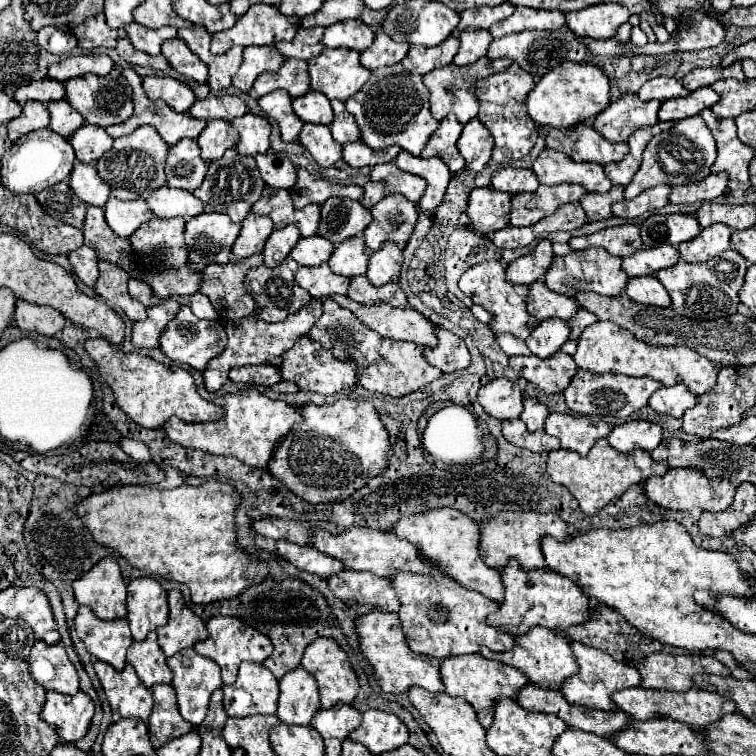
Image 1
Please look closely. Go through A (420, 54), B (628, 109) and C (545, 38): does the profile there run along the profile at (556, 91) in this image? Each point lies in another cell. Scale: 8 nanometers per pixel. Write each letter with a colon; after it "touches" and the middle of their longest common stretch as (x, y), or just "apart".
A: apart
B: touches (602, 110)
C: touches (562, 63)

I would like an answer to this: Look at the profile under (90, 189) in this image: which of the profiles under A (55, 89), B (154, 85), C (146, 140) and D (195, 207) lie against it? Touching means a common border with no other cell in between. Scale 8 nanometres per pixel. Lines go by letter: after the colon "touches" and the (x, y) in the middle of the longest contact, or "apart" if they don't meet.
A: apart
B: apart
C: touches (101, 179)
D: apart

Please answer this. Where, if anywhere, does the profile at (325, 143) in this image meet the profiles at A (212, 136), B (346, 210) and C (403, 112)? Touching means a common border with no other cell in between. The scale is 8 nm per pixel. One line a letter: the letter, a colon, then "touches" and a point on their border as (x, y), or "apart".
A: apart
B: apart
C: apart

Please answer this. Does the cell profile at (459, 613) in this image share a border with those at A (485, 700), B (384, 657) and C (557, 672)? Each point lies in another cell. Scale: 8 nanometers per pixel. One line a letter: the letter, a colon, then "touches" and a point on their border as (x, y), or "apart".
A: touches (459, 655)
B: touches (408, 645)
C: touches (497, 651)

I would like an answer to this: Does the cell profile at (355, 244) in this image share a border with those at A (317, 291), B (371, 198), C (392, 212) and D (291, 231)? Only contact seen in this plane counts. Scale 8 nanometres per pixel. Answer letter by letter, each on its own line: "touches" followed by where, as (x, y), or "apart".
A: touches (336, 273)
B: apart
C: touches (364, 244)
D: apart

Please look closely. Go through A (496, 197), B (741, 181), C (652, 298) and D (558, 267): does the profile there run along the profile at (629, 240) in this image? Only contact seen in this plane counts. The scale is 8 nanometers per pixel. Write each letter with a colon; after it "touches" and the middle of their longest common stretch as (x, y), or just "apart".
A: apart
B: apart
C: apart
D: touches (601, 248)

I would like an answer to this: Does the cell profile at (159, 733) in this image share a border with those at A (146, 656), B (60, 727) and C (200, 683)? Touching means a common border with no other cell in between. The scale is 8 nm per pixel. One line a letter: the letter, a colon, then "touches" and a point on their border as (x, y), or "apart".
A: touches (161, 683)
B: apart
C: touches (178, 708)

